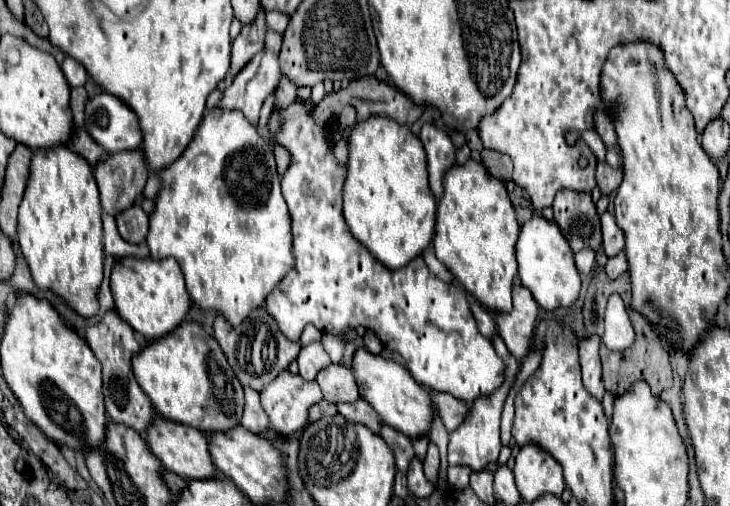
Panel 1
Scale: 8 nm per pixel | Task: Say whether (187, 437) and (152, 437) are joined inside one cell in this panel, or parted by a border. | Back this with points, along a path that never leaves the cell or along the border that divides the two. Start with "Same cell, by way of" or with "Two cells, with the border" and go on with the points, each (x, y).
Same cell, by way of (179, 440)

